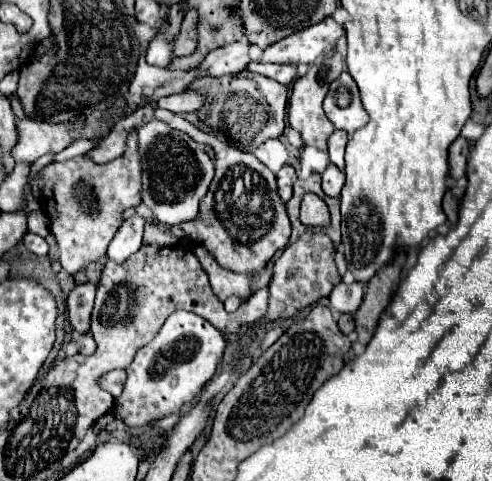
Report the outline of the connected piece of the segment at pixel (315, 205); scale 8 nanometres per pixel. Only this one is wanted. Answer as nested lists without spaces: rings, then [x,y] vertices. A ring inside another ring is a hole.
[[[307,193],[303,197],[303,202],[301,202],[301,222],[307,228],[329,228],[331,226],[329,208],[314,193]]]

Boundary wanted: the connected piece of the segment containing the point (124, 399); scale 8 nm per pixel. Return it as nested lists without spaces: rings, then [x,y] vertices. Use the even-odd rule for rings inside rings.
[[[173,312],[157,338],[139,348],[133,364],[127,368],[123,394],[115,400],[117,414],[127,426],[145,426],[147,422],[165,418],[189,402],[217,372],[227,348],[225,334],[193,312]]]

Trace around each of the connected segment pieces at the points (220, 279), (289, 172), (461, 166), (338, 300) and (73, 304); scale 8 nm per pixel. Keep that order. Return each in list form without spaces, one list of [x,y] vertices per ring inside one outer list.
[[[195,248],[193,252],[199,258],[203,270],[207,272],[207,276],[211,280],[211,288],[217,292],[217,296],[221,300],[227,300],[229,296],[249,298],[253,292],[257,292],[261,288],[261,284],[269,284],[269,278],[273,272],[271,270],[273,262],[269,262],[269,266],[265,268],[265,272],[261,272],[261,276],[255,276],[255,280],[249,280],[247,276],[237,276],[235,272],[225,272],[225,268],[221,268],[213,260],[213,256],[209,256],[209,252],[205,252],[203,248]]]
[[[283,166],[279,172],[277,172],[277,186],[279,186],[279,192],[281,192],[281,198],[283,200],[289,200],[293,196],[293,182],[295,182],[297,174],[295,174],[295,168],[293,166]]]
[[[459,136],[451,148],[449,148],[449,166],[451,166],[451,178],[461,178],[465,176],[467,170],[467,156],[469,156],[471,144],[467,138]]]
[[[341,282],[341,284],[337,284],[337,286],[333,288],[333,292],[329,294],[329,302],[331,302],[331,306],[333,306],[335,310],[353,314],[353,312],[357,312],[357,308],[361,306],[363,296],[365,296],[365,292],[363,292],[363,284],[361,284],[361,282],[355,282],[355,284],[345,284],[345,282]]]
[[[85,282],[75,286],[67,296],[69,322],[77,332],[89,332],[89,316],[95,302],[95,284]]]

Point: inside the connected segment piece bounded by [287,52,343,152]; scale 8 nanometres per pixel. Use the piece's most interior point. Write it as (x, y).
(306, 115)

